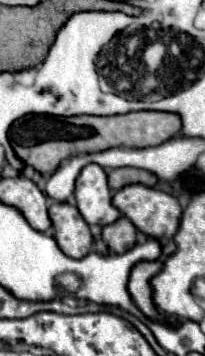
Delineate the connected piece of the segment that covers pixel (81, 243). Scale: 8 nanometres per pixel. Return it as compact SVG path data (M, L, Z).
M54 202L48 208L48 216L54 226L54 238L60 250L70 258L84 258L92 246L92 234L76 206L66 202Z

